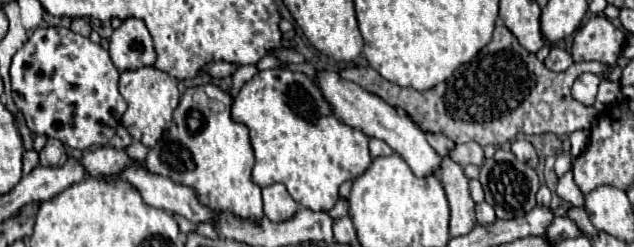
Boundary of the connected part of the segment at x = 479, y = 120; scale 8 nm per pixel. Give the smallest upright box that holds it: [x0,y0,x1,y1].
[340,19,608,147]

